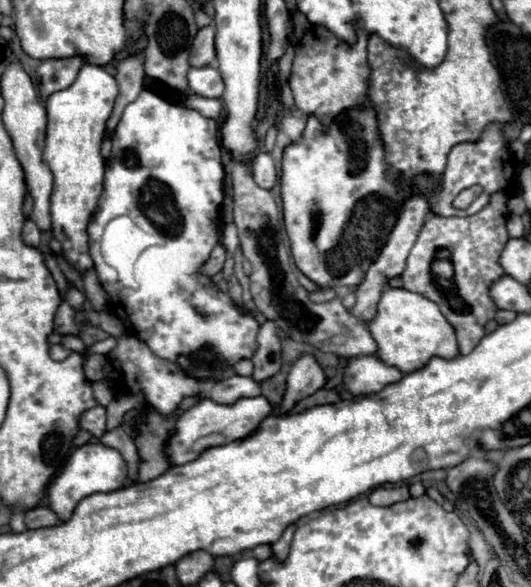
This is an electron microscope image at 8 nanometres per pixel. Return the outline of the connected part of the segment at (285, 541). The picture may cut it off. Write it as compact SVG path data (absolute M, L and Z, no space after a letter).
M288 526L286 530L284 530L284 534L282 534L282 538L272 546L274 548L274 556L276 558L280 558L280 560L284 560L286 556L288 556L288 550L290 550L290 542L292 542L292 534L294 534L294 528L296 526Z

